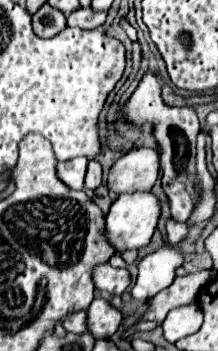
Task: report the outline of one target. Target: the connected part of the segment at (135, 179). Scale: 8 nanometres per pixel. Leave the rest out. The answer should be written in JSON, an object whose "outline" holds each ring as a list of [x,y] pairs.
{"outline":[[[134,148],[124,154],[108,172],[108,188],[112,192],[150,192],[158,178],[158,152],[154,148]]]}

